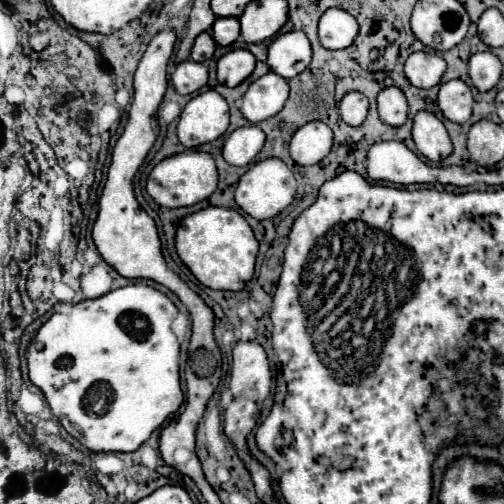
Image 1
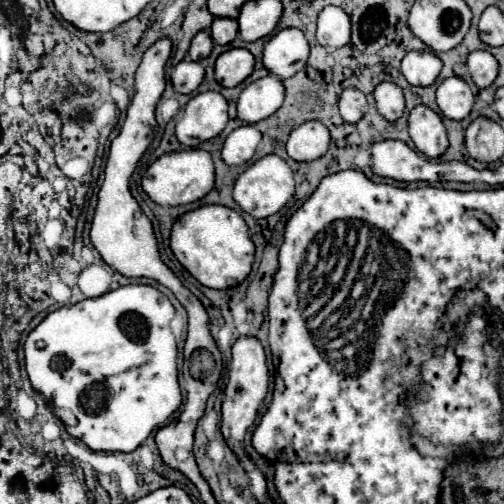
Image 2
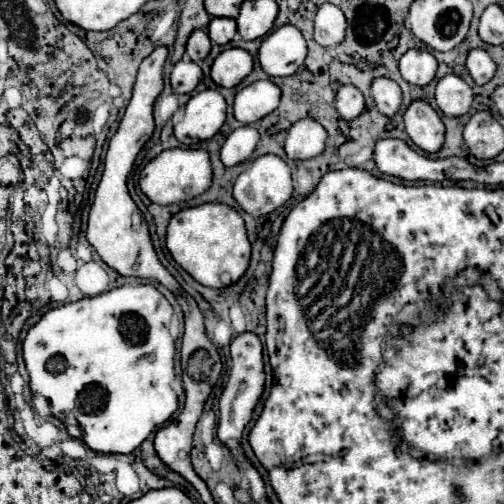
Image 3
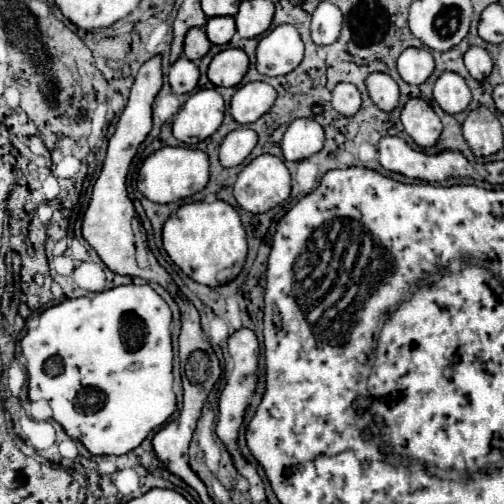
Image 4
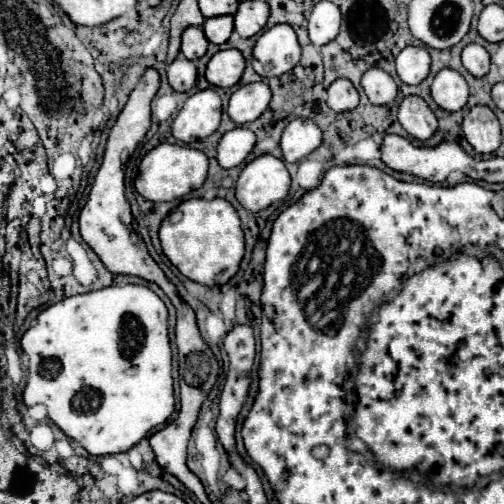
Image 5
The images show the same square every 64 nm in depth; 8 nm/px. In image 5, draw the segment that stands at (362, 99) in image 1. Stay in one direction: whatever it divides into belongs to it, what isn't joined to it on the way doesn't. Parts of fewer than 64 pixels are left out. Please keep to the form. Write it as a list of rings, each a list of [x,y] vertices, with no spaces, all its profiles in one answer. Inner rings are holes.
[[[334,80],[328,86],[326,104],[336,112],[346,112],[358,106],[358,92],[350,80]]]

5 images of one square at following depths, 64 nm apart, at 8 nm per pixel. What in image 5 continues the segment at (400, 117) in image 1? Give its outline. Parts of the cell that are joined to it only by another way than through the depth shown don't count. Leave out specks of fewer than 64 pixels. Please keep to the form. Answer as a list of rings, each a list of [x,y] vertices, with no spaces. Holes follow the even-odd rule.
[[[370,68],[362,76],[362,88],[372,104],[388,104],[396,98],[396,82],[382,68]]]

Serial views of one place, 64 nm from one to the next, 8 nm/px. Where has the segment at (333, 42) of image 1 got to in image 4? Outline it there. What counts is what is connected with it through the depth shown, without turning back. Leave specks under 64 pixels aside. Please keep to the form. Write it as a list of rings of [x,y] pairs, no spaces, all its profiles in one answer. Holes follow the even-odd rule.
[[[320,2],[316,12],[312,14],[312,40],[318,46],[332,44],[340,36],[340,26],[342,26],[342,12],[336,4],[332,2]]]

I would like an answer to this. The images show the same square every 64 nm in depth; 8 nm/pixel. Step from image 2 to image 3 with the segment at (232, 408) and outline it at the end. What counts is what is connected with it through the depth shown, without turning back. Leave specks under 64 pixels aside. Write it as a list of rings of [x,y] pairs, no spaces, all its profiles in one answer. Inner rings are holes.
[[[242,332],[242,334],[238,334],[238,336],[232,340],[230,352],[232,352],[232,370],[230,370],[226,388],[224,388],[224,392],[222,392],[222,396],[220,396],[220,404],[218,404],[218,410],[220,410],[218,440],[230,448],[232,456],[234,456],[236,462],[238,462],[240,472],[250,480],[250,494],[252,494],[252,500],[260,500],[262,496],[266,496],[264,480],[260,478],[258,470],[248,462],[248,458],[244,456],[244,452],[240,450],[240,438],[242,438],[242,430],[244,430],[244,426],[250,422],[252,410],[254,410],[254,406],[258,404],[258,398],[260,398],[262,390],[264,390],[262,344],[260,344],[260,340],[258,340],[256,334],[252,334],[252,332]]]

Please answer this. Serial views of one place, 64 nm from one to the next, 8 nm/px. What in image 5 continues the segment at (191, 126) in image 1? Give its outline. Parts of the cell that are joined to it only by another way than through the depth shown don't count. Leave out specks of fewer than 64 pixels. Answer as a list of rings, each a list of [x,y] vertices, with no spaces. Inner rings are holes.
[[[202,90],[192,94],[172,124],[172,134],[176,140],[192,142],[202,140],[216,132],[220,126],[222,102],[214,90]]]

